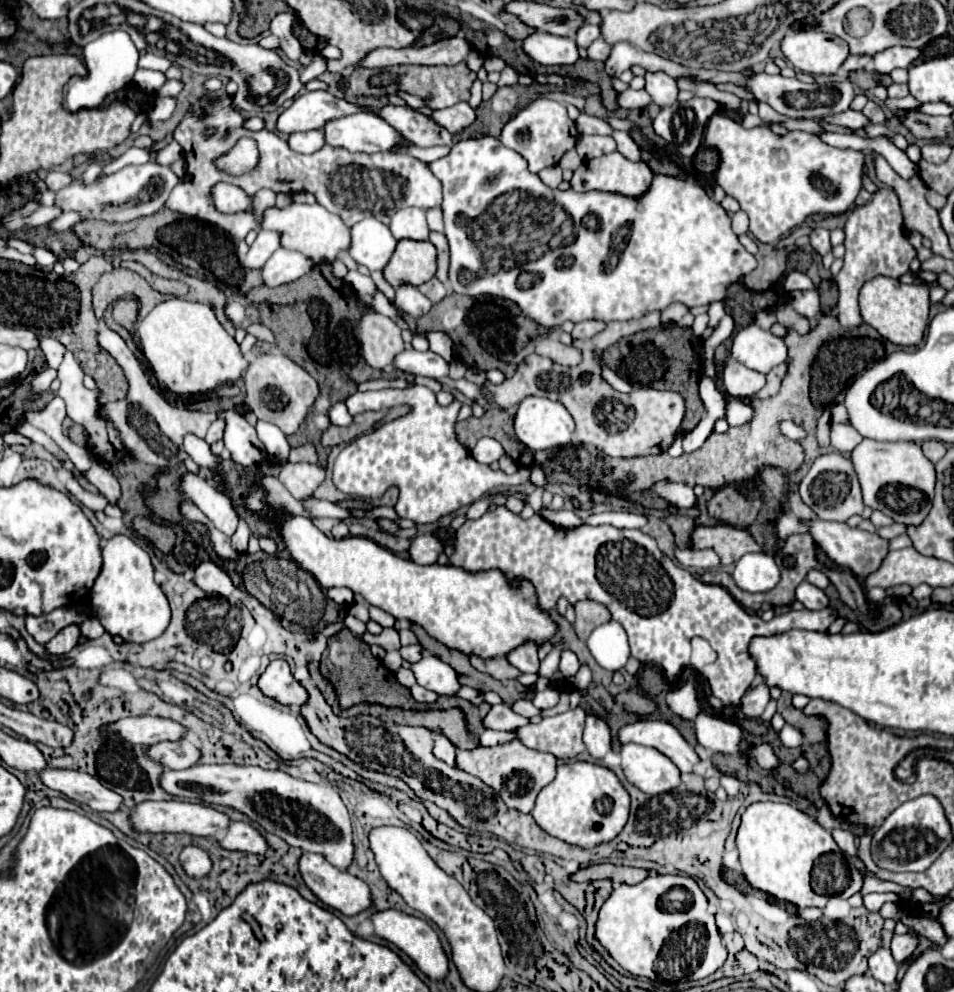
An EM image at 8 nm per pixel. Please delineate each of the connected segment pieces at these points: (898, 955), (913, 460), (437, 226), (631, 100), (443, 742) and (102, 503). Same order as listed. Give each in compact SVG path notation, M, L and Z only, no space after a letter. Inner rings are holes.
M906 933L906 935L894 935L890 949L892 949L894 959L898 963L904 963L908 957L912 957L916 947L918 947L918 937L912 933Z
M864 439L852 451L852 463L862 485L864 505L882 511L896 523L904 525L920 525L928 517L934 501L936 471L934 463L922 453L920 445L908 441L880 443Z
M440 207L428 209L426 211L426 217L428 217L430 231L444 231L444 225L442 225L442 209Z
M626 89L618 93L618 105L624 109L646 109L652 103L652 97L648 95L646 89Z
M438 735L436 745L434 745L434 753L436 757L440 757L442 761L446 761L448 765L456 763L456 755L458 755L458 747L444 735Z
M72 490L71 492L82 505L86 505L92 511L104 511L108 505L108 499L102 493L91 493L85 490Z

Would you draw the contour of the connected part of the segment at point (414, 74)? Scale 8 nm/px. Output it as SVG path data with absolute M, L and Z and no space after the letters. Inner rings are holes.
M460 63L454 67L400 65L400 67L394 67L394 73L400 77L400 81L392 85L396 85L402 91L420 95L426 103L434 103L434 105L428 105L430 109L446 109L460 101L468 101L470 87L476 81L476 73L472 73L466 67L466 63ZM412 83L420 83L420 85L412 85ZM424 83L434 83L436 87L424 87ZM440 99L442 99L442 105L440 105Z

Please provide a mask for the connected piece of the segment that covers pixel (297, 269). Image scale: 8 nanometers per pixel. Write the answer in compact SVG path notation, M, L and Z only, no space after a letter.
M280 247L262 267L262 279L264 279L264 285L278 287L304 277L312 267L314 267L314 261L304 253Z

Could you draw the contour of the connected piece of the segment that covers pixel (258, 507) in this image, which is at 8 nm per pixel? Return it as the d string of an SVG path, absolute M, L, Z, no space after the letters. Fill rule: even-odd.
M256 485L250 487L246 507L260 517L276 519L292 559L312 573L324 589L348 587L354 593L360 593L370 605L394 615L398 621L418 623L450 649L490 659L508 655L508 651L528 639L536 643L550 641L558 629L548 613L536 607L534 589L526 581L520 583L520 587L512 587L500 571L464 573L464 569L452 565L416 565L366 537L326 537L306 517L268 511L266 491Z

